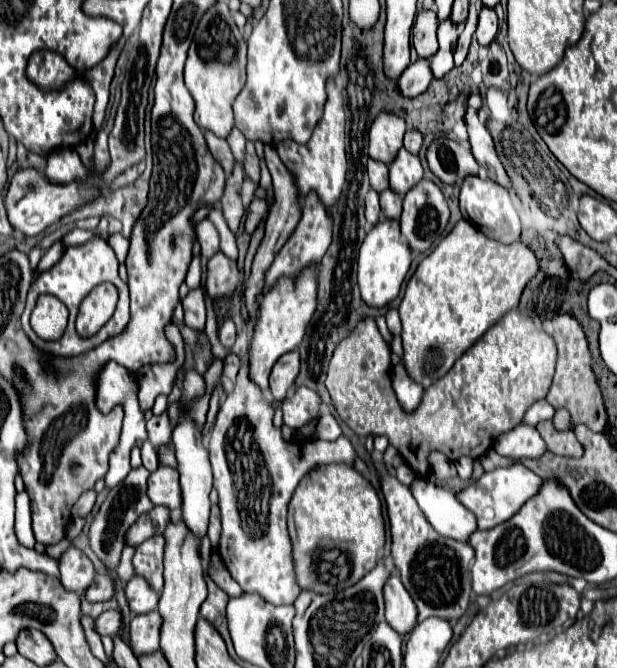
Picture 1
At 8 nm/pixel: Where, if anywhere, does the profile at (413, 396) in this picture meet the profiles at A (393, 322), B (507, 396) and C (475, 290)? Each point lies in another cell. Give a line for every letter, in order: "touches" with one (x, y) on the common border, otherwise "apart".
A: apart
B: touches (398, 400)
C: touches (409, 377)

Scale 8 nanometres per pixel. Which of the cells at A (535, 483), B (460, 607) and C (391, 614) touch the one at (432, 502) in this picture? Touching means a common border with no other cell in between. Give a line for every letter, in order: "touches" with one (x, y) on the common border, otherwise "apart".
A: touches (468, 509)
B: touches (430, 523)
C: apart

